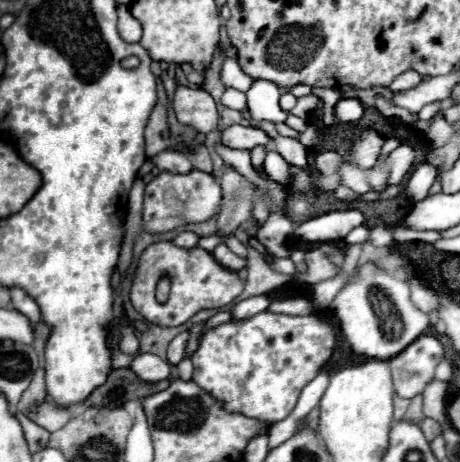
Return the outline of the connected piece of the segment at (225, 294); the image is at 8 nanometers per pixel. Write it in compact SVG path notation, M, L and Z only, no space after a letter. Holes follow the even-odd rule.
M154 242L144 250L142 260L138 262L138 268L136 268L136 274L132 280L132 288L130 288L130 302L132 302L134 310L140 312L152 324L180 326L204 308L220 310L224 306L230 306L234 302L234 298L238 298L242 294L244 286L246 286L246 280L242 280L238 276L238 272L232 272L232 270L220 266L214 260L214 256L202 248L186 250L186 248L174 246L172 242ZM162 274L168 274L168 278L172 282L170 298L164 304L158 302L154 296L156 282Z

